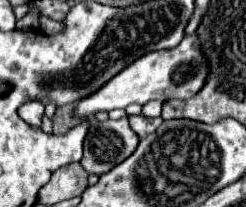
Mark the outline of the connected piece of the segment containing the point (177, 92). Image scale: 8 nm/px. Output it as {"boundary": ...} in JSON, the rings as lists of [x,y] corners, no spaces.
{"boundary":[[[196,35],[184,37],[182,43],[174,49],[166,51],[152,51],[124,67],[118,75],[114,75],[108,83],[104,83],[92,95],[76,101],[74,117],[90,117],[98,111],[112,111],[112,109],[126,109],[130,103],[144,105],[152,99],[168,101],[168,99],[188,99],[202,89],[206,79],[206,59],[200,55],[196,45]]]}

